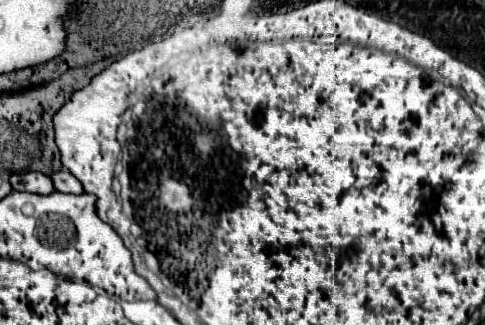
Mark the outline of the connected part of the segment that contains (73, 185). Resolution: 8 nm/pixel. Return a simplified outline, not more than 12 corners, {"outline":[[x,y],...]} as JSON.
{"outline":[[68,169],[54,173],[56,191],[84,193],[80,183]]}

